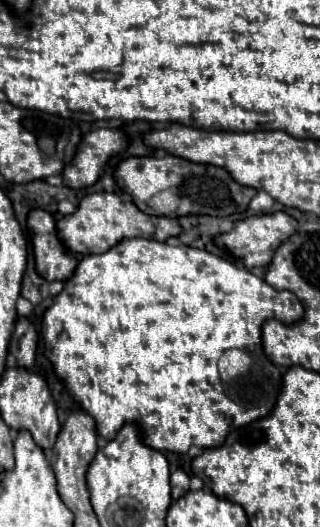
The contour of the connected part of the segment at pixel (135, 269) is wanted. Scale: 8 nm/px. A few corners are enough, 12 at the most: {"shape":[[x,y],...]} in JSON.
{"shape":[[136,237],[78,263],[46,357],[114,439],[260,419],[228,349],[304,317],[230,259]]}

